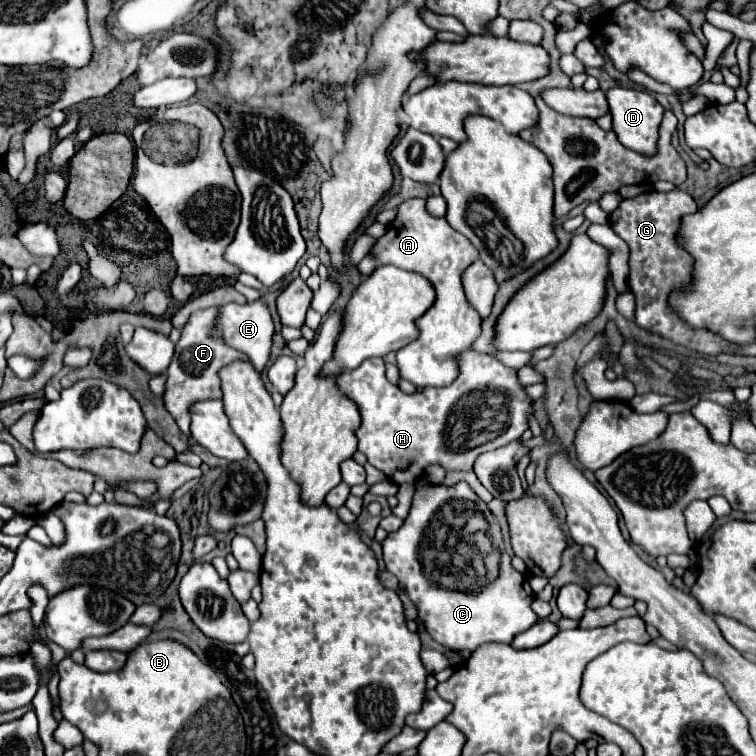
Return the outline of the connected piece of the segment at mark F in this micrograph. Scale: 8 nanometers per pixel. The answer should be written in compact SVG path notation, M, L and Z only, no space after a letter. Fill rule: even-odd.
M207 309L201 313L193 313L193 317L189 319L189 325L185 325L185 329L181 331L181 339L175 345L173 361L167 369L167 381L165 381L165 393L163 393L165 409L171 413L171 417L177 421L181 431L185 431L192 442L194 441L190 434L189 413L187 413L189 405L201 399L221 399L221 381L217 375L219 369L235 359L247 359L245 353L221 341L219 333L213 327L217 313L219 309Z

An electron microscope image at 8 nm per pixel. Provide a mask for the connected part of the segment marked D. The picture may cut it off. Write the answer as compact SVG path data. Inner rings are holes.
M613 87L605 91L605 97L609 103L609 111L613 115L613 131L617 133L619 141L637 153L653 155L657 143L657 129L663 117L663 107L655 101L655 97L647 91L627 89L627 87Z

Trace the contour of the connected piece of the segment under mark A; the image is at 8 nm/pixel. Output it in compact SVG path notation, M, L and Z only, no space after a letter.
M409 197L399 203L397 217L387 227L387 233L371 247L369 255L377 261L377 265L395 265L399 269L419 273L435 287L435 303L415 321L419 337L397 351L397 365L401 377L411 381L415 387L445 387L457 377L457 353L469 349L481 331L481 317L467 301L463 289L463 273L479 257L479 253L465 235L457 233L447 223L447 219L431 217L425 205L427 201L419 197Z

